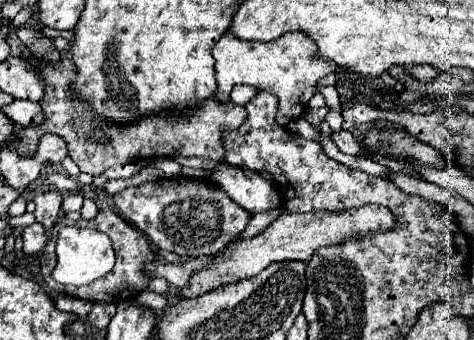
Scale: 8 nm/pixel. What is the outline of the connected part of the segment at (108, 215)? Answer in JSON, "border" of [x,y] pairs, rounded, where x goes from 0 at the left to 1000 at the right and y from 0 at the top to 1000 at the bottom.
{"border":[[[211,615],[207,632],[198,644],[190,644],[190,650],[177,650],[177,662],[211,674],[215,685],[224,685],[236,703],[236,726],[245,738],[245,779],[241,779],[241,791],[228,809],[203,821],[194,838],[181,838],[181,844],[148,844],[148,838],[127,838],[127,832],[110,826],[110,791],[118,779],[118,738],[114,738],[118,732],[114,726],[118,721],[118,685],[127,679],[131,662],[156,662],[156,656],[148,644],[131,644],[127,656],[118,656],[114,674],[105,679],[105,703],[101,703],[101,715],[97,715],[93,738],[89,738],[89,756],[84,756],[84,791],[89,791],[89,809],[93,809],[97,832],[105,838],[105,850],[114,850],[122,862],[135,862],[135,868],[160,868],[160,874],[194,885],[194,891],[203,891],[203,885],[207,891],[249,891],[249,885],[262,885],[262,879],[278,879],[283,868],[291,868],[291,862],[300,862],[300,856],[312,850],[312,838],[316,838],[316,826],[325,815],[308,809],[304,779],[316,774],[316,768],[325,768],[329,744],[321,738],[312,703],[295,679],[287,679],[270,650],[262,650],[257,638],[249,638],[236,615]]]}

